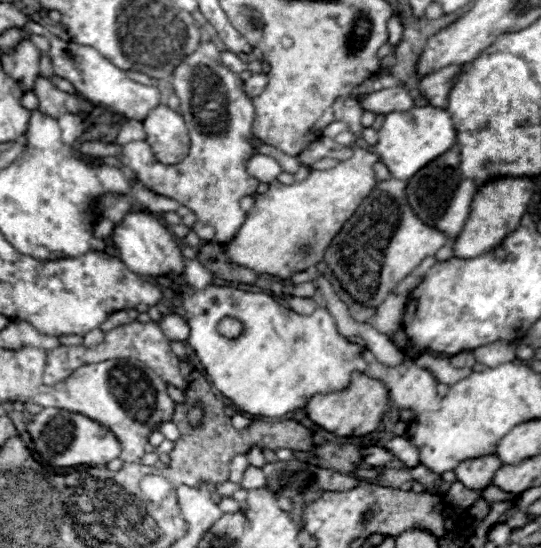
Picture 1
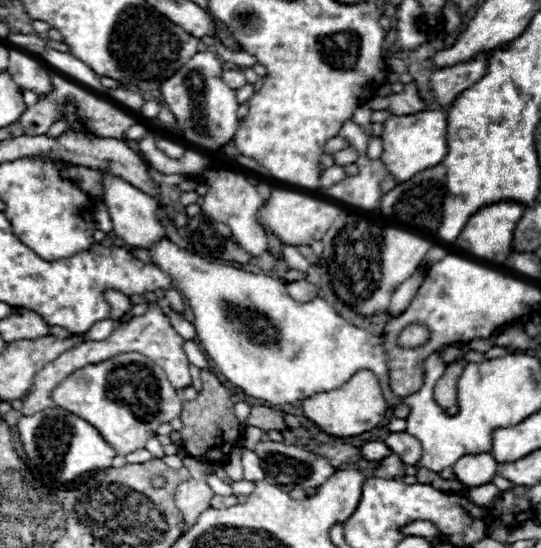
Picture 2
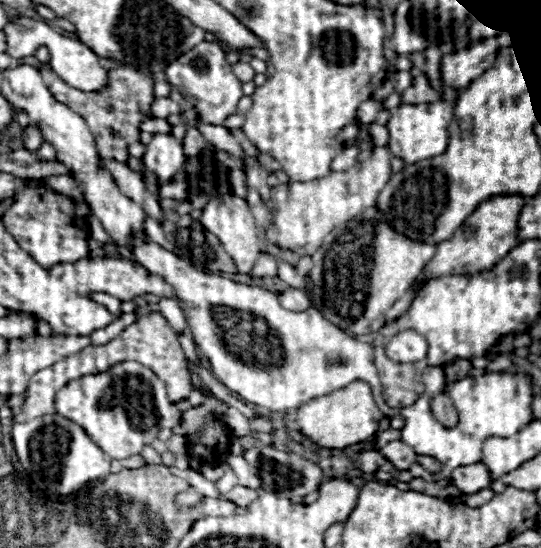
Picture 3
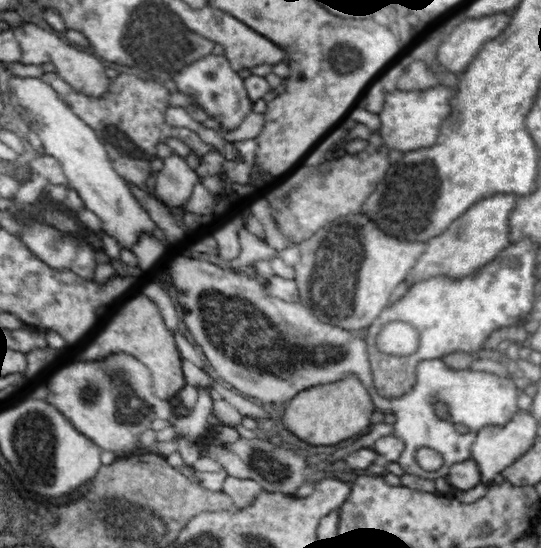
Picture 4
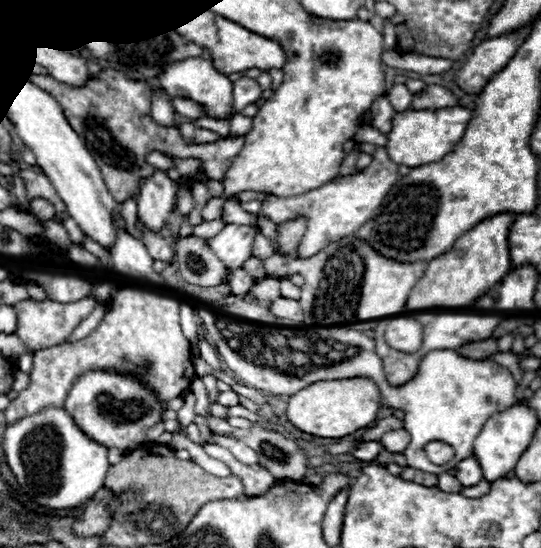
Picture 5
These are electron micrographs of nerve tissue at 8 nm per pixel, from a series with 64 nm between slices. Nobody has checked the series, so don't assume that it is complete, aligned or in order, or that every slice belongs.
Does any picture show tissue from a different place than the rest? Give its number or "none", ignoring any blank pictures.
none

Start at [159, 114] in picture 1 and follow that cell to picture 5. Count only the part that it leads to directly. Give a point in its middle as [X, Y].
[157, 198]

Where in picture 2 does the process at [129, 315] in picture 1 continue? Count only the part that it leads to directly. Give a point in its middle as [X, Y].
[120, 305]

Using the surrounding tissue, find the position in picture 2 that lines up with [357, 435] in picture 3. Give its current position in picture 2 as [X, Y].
[360, 427]

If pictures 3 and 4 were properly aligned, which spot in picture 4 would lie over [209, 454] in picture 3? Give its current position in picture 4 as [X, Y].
[202, 447]

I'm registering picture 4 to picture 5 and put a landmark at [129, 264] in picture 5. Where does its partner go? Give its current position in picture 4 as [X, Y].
[147, 254]

